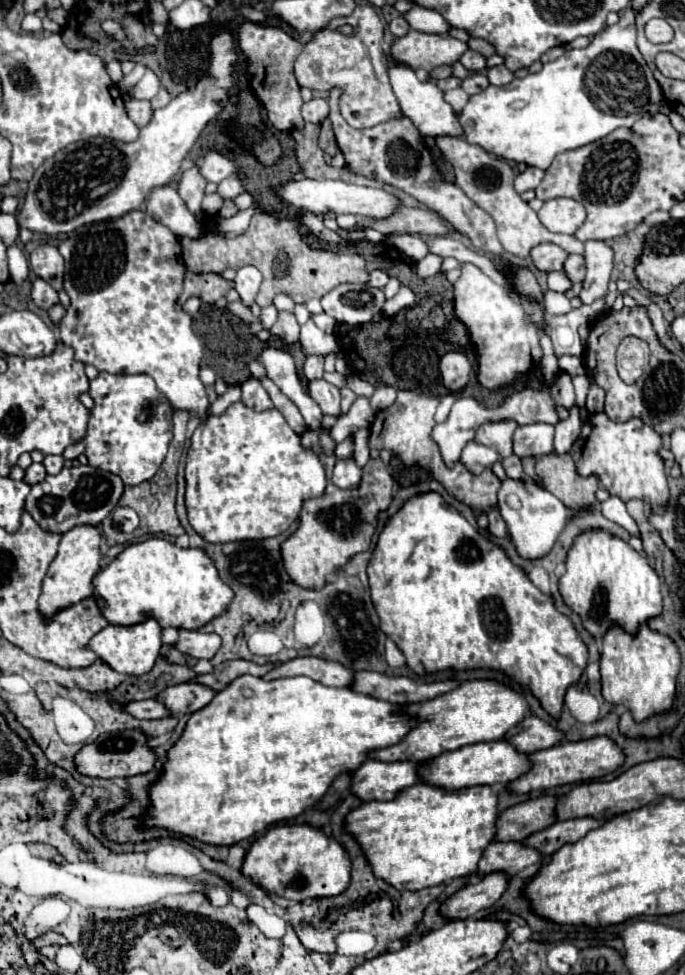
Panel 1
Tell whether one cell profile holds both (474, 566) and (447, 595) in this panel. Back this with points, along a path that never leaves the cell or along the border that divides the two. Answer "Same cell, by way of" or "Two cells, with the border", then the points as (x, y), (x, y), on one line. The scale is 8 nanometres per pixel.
Same cell, by way of (462, 582)

